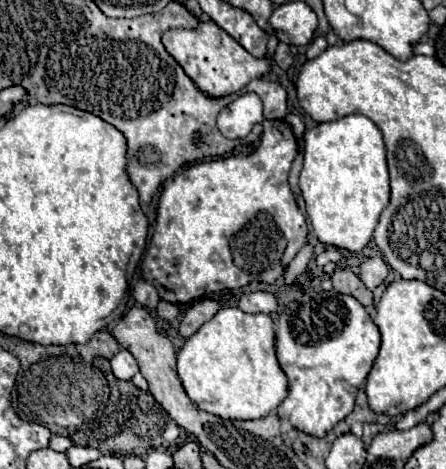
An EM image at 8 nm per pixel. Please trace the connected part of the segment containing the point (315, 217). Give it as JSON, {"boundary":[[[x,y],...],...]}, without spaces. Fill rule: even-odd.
{"boundary":[[[351,114],[305,130],[305,160],[299,188],[317,240],[341,250],[361,252],[389,204],[389,172],[379,128],[367,116]]]}

